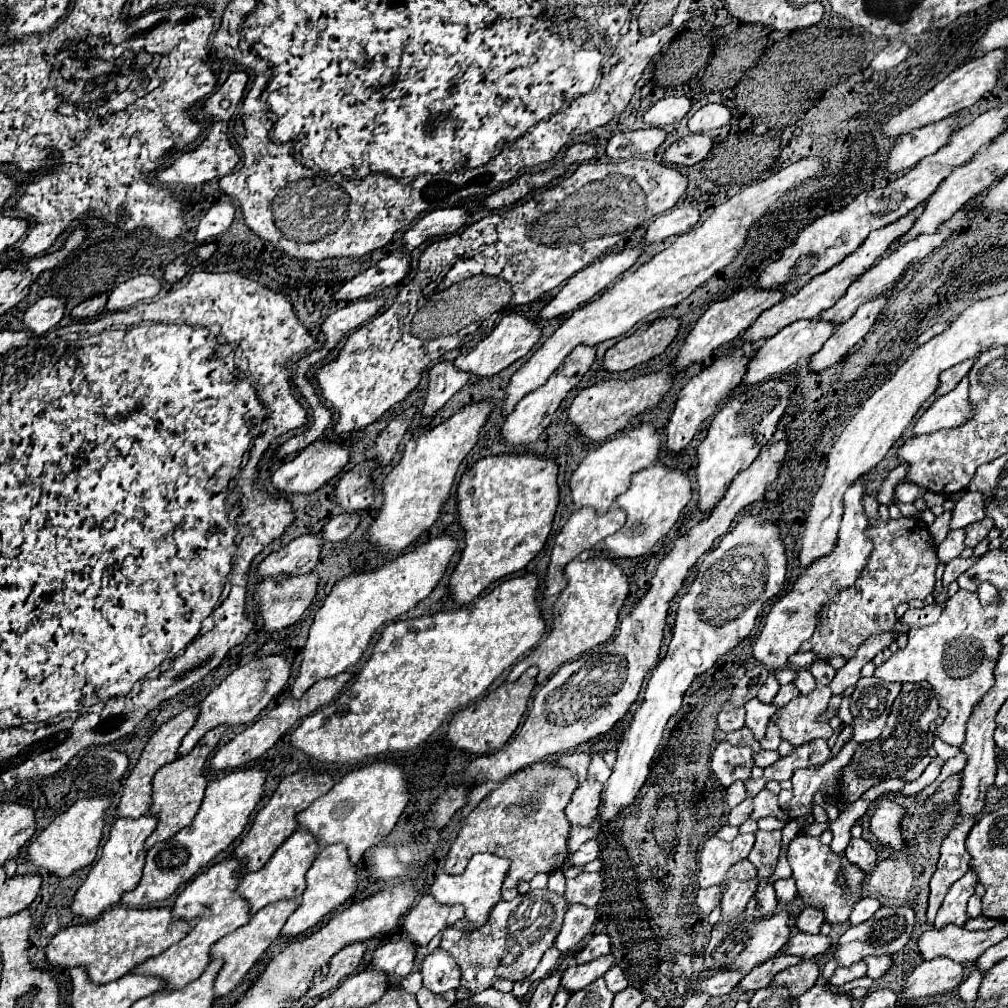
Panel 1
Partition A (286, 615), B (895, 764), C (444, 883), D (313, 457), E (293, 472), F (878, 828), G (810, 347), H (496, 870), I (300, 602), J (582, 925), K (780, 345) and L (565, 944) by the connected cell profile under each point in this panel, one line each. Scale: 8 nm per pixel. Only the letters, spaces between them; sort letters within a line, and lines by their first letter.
A I
B
C H
D E
F
G K
J L

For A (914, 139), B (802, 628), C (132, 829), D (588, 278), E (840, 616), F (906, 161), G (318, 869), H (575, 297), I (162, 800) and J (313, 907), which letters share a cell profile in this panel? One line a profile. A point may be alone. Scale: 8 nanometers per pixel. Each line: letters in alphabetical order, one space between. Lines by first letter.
A F
B
C
D H
E
G J
I

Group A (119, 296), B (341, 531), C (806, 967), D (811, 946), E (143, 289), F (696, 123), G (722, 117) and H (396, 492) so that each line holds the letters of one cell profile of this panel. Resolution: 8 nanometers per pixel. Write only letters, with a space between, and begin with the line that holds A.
A E
B
C
D
F G
H

